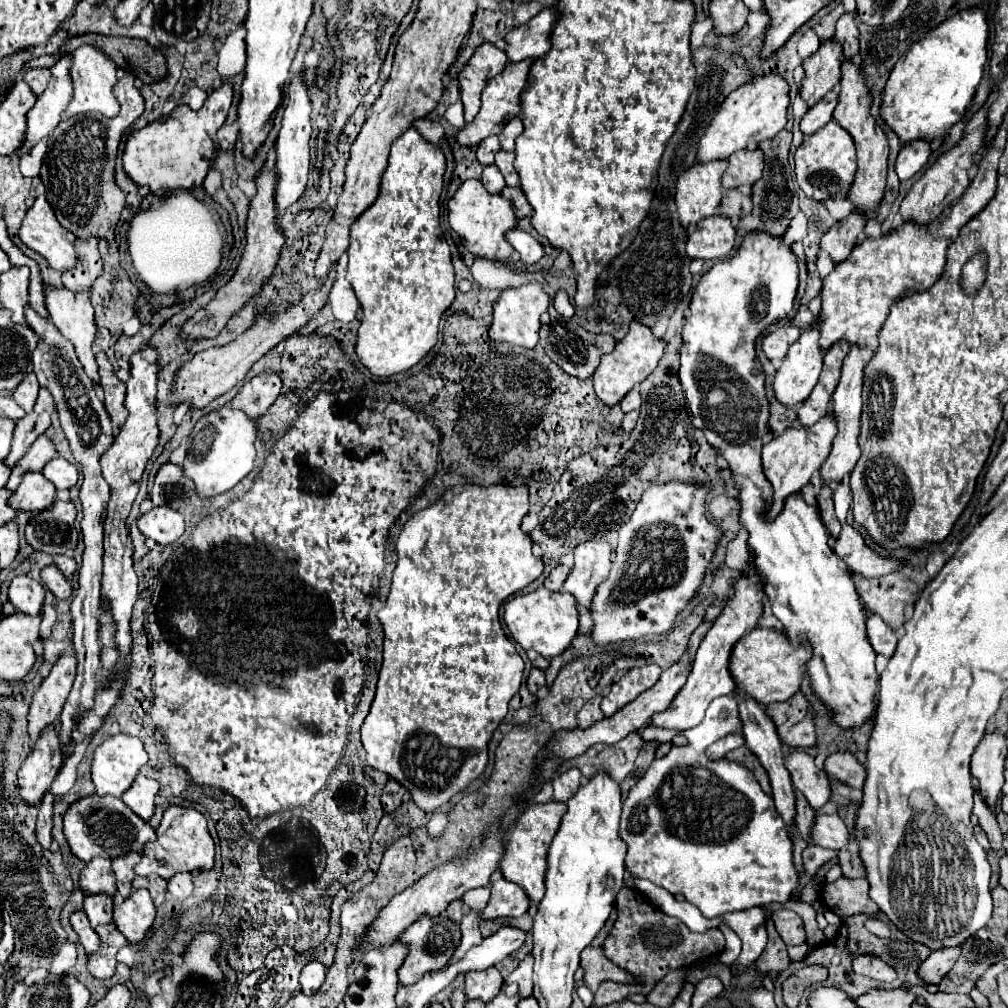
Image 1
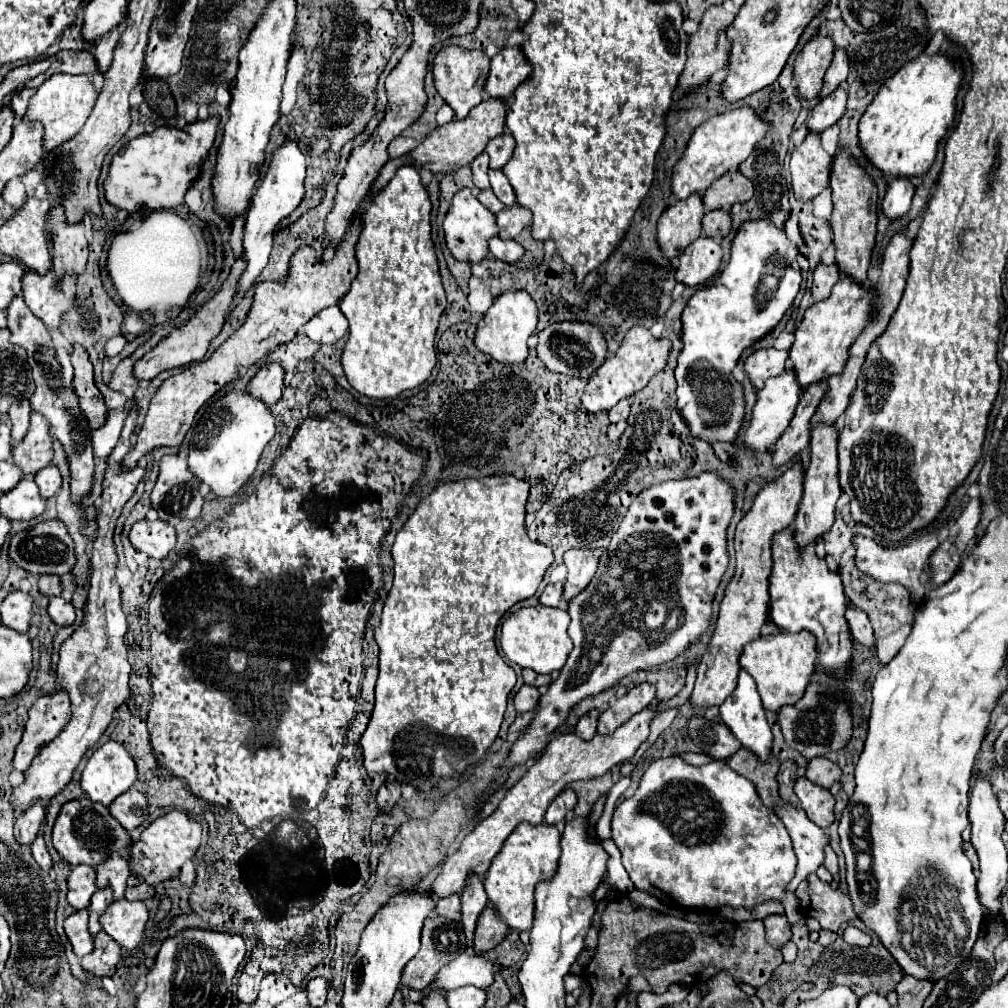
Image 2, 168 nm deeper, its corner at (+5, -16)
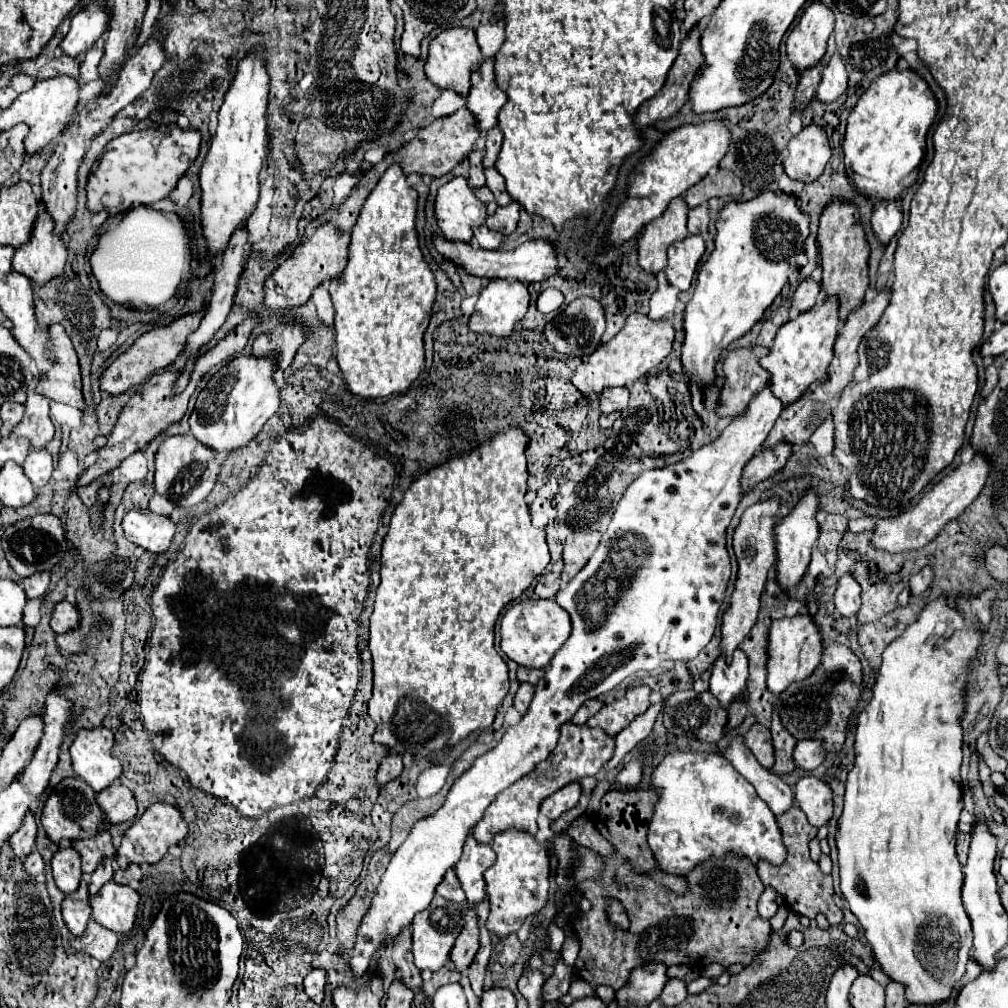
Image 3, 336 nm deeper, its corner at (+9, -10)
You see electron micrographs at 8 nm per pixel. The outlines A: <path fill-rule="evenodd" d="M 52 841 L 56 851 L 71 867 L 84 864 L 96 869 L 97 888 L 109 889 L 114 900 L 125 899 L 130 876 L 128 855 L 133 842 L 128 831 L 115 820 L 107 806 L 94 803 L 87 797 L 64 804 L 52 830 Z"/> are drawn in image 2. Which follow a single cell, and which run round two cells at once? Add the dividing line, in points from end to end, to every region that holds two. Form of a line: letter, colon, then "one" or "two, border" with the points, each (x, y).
A: two, border (127, 857), (115, 852), (94, 867)

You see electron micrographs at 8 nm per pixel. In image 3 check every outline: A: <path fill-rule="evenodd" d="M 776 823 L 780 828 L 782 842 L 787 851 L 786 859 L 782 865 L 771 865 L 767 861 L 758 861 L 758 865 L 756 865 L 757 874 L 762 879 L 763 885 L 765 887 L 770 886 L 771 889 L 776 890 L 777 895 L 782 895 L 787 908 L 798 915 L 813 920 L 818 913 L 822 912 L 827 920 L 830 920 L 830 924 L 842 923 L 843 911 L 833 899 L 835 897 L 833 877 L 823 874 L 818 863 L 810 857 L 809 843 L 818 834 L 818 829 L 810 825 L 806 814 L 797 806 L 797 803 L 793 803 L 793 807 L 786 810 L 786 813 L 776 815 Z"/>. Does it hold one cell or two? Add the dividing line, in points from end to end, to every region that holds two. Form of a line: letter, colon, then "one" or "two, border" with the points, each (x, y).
A: one

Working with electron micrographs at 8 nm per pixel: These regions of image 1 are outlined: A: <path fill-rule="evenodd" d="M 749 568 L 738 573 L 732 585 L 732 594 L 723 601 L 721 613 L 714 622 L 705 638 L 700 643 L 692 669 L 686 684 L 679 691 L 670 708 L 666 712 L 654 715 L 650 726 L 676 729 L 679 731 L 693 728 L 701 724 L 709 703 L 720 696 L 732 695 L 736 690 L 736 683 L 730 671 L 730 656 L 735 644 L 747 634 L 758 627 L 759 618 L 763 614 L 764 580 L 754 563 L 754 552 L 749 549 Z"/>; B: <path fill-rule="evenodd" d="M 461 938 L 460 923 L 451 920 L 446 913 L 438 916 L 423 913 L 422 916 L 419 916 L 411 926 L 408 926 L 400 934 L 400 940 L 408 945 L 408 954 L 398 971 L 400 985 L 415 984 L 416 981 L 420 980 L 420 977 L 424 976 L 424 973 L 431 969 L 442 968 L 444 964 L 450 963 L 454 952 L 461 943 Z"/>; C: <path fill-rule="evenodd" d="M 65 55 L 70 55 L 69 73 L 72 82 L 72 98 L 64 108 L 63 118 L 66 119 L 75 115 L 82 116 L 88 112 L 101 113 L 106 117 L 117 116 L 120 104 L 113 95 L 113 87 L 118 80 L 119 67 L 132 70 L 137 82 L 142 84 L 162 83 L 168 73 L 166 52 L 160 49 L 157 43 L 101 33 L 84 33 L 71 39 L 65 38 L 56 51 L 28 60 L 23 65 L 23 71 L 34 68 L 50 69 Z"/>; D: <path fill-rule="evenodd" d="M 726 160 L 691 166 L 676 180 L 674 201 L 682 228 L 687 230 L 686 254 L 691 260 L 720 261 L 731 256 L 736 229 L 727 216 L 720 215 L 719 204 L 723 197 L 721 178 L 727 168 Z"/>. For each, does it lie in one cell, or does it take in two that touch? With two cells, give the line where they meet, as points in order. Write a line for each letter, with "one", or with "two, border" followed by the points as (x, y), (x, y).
A: one
B: one
C: two, border (70, 55), (77, 47), (82, 45), (93, 46), (101, 50), (118, 67)
D: two, border (719, 213), (716, 212), (713, 215), (703, 217), (687, 230)

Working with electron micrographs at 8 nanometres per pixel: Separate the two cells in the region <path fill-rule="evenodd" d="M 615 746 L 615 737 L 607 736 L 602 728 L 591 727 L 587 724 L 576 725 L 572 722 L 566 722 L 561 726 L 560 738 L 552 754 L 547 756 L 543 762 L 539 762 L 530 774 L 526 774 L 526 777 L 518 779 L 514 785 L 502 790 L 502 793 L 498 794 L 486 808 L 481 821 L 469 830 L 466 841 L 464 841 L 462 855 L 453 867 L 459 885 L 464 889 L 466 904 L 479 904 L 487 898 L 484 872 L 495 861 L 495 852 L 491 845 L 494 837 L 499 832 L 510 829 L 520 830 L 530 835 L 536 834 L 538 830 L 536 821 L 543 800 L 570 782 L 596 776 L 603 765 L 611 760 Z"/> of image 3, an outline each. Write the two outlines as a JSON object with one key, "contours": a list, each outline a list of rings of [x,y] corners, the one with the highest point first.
{"contours":[[[[566,722],[561,726],[560,738],[552,754],[543,762],[539,762],[526,777],[518,779],[514,785],[508,786],[498,794],[486,808],[481,821],[473,826],[473,838],[483,845],[491,845],[494,837],[504,830],[516,829],[530,835],[536,834],[538,830],[536,821],[543,800],[570,782],[596,776],[603,765],[611,760],[615,746],[615,737],[607,736],[602,728]]],[[[473,829],[469,830],[464,841],[463,852],[453,869],[466,895],[466,904],[479,904],[487,898],[484,872],[495,861],[492,845],[483,845],[473,838]]]]}

